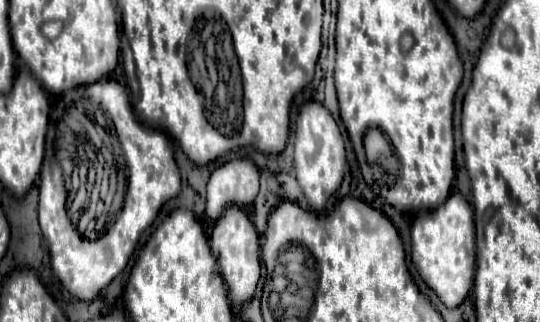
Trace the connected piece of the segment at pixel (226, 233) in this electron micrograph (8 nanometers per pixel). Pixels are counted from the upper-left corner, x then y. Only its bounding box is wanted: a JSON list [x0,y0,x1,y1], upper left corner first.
[211,207,261,303]

